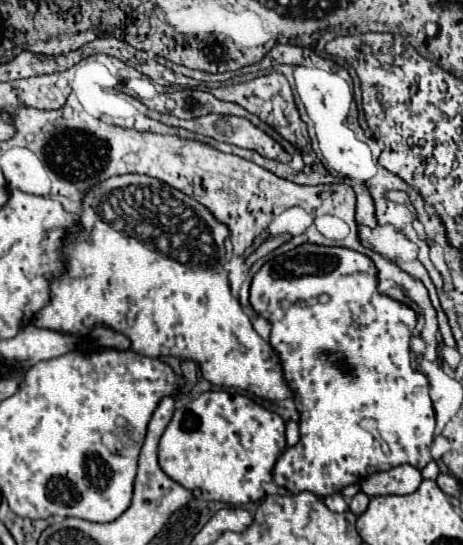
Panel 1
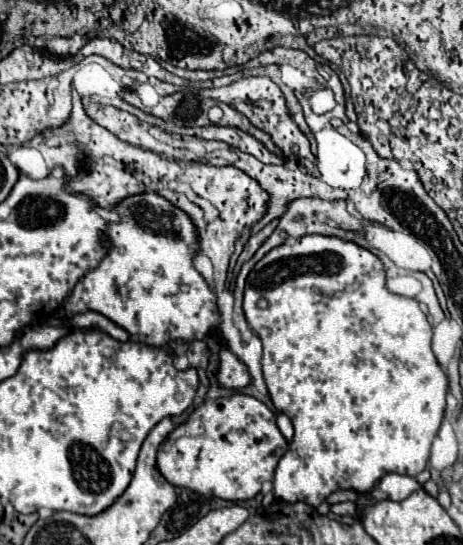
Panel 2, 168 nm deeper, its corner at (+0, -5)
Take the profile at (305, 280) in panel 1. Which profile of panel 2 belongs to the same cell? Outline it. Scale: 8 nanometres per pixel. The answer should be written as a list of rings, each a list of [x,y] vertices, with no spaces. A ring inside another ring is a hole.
[[[309,234],[291,242],[285,242],[279,248],[273,248],[263,260],[259,260],[253,268],[253,272],[247,278],[245,286],[245,300],[243,300],[243,310],[245,318],[255,330],[263,342],[263,378],[267,382],[271,400],[275,408],[283,414],[287,414],[295,426],[295,436],[293,442],[289,444],[289,450],[285,456],[279,460],[279,466],[275,470],[273,478],[273,492],[277,498],[283,502],[307,502],[309,506],[317,508],[319,504],[325,502],[329,494],[335,490],[357,490],[357,492],[369,492],[381,476],[389,472],[397,474],[407,474],[407,476],[417,476],[421,470],[425,470],[429,462],[429,452],[431,452],[431,442],[441,426],[443,414],[445,414],[445,394],[447,394],[447,376],[443,374],[441,366],[437,364],[433,352],[431,352],[431,336],[433,330],[425,318],[425,314],[419,310],[419,304],[413,298],[397,296],[391,294],[385,288],[385,270],[381,260],[371,254],[369,250],[345,242],[339,238],[329,238],[329,236],[319,236],[319,234]]]

